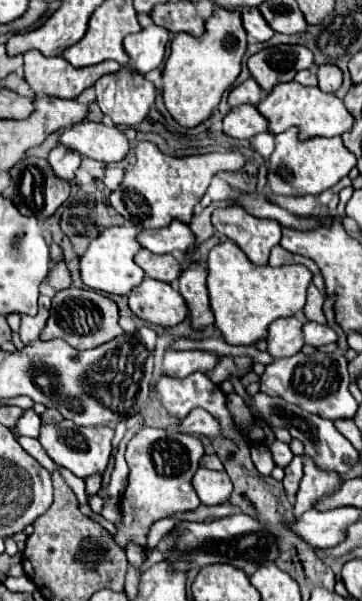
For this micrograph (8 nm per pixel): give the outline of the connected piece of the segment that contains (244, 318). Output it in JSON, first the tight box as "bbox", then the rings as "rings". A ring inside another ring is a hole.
{"bbox":[208,241,312,345],"rings":[[[226,241],[210,249],[208,255],[208,293],[210,307],[218,323],[214,323],[224,341],[232,345],[256,345],[268,337],[268,325],[280,317],[292,317],[304,309],[306,291],[312,281],[312,273],[304,265],[284,267],[256,267],[236,247]]]}

